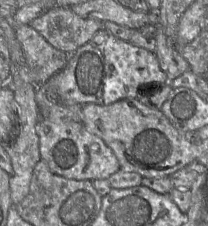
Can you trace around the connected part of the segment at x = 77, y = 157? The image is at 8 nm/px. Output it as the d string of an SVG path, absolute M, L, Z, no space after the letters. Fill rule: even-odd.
M40 118L36 131L41 159L57 175L67 179L94 181L108 179L121 169L112 149L100 137L90 133L82 122L53 122Z

